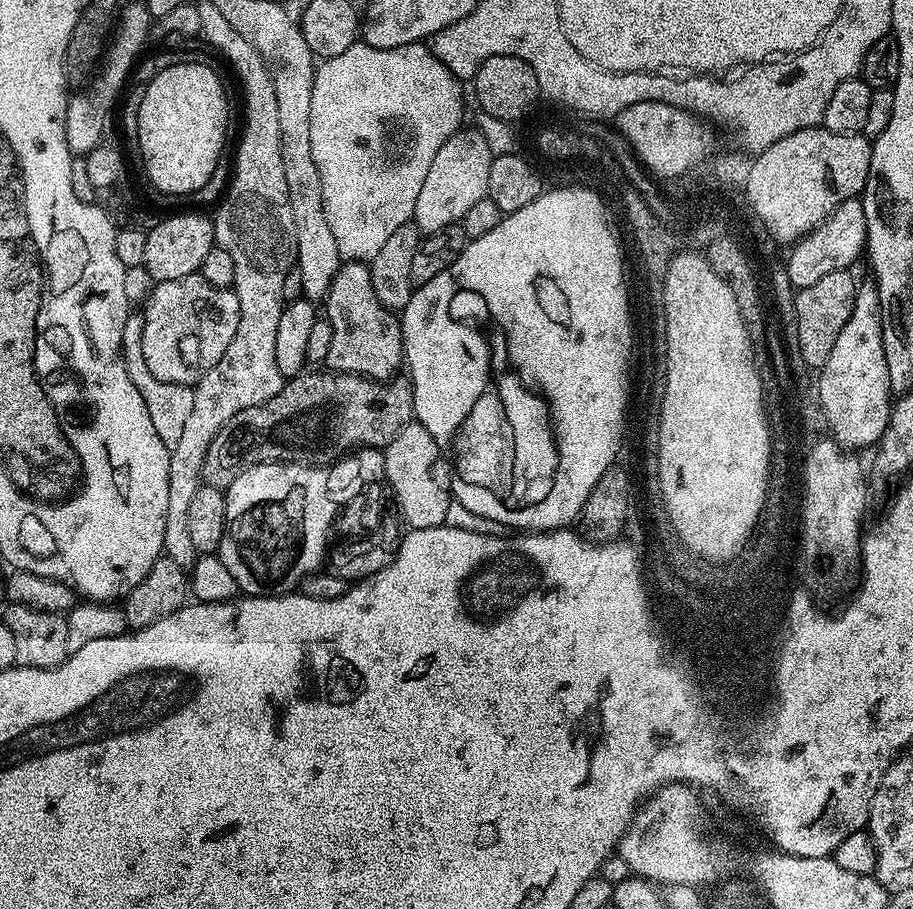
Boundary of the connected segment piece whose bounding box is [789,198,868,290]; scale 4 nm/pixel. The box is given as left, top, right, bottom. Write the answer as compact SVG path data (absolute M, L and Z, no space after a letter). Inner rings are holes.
M863 199L842 202L822 222L822 227L815 236L809 236L808 241L797 248L791 258L790 282L796 290L806 286L814 286L814 282L826 274L834 274L834 270L848 270L856 259L863 257L866 252L868 235L866 234L866 210Z

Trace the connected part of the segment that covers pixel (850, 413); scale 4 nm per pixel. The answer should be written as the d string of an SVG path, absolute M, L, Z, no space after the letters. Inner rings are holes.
M861 283L856 289L850 322L842 326L842 334L834 341L834 350L819 369L820 407L827 420L830 435L837 444L849 450L879 444L892 413L894 393L886 370L886 354L882 350L882 318L875 283Z

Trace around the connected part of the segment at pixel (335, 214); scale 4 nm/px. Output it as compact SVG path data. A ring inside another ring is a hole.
M363 42L350 46L350 50L342 50L342 54L334 54L334 58L320 60L314 74L314 86L310 94L310 154L314 158L314 166L318 168L318 178L322 182L322 202L326 210L326 222L330 222L330 231L334 233L334 242L338 242L338 254L345 261L358 260L371 262L382 250L383 244L389 240L390 234L398 230L398 226L409 223L414 214L414 206L418 202L418 193L422 191L422 182L426 182L426 173L430 170L430 162L434 162L434 154L442 150L442 146L453 134L461 131L460 119L464 116L464 100L460 97L461 81L456 79L442 62L438 62L427 43L407 44L390 50L375 48Z

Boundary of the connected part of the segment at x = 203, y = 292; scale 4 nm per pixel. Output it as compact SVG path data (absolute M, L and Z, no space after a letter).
M198 274L161 280L155 287L142 307L142 354L146 357L146 366L150 366L150 374L162 382L195 386L220 361L222 354L226 354L226 346L230 346L234 330L238 330L240 311L236 293L232 288L210 286L210 282Z

